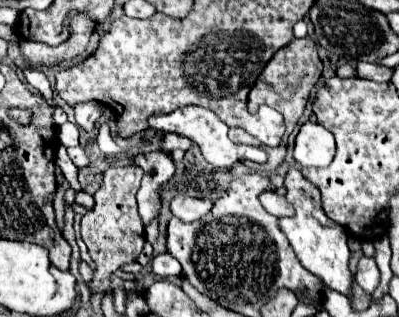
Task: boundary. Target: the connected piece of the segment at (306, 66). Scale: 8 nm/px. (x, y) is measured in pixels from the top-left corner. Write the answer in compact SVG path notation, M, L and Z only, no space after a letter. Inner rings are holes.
M294 38L290 44L286 44L284 48L280 48L280 50L272 56L272 60L266 64L266 68L262 70L260 78L256 80L256 84L252 86L252 90L250 90L250 94L248 94L248 110L250 110L250 114L256 114L256 112L258 112L258 106L262 106L262 104L266 104L266 106L278 110L278 112L284 116L286 134L284 134L280 146L276 146L276 148L258 144L258 146L268 154L268 160L262 162L262 164L246 160L244 164L246 164L250 170L254 170L254 172L260 172L260 170L262 170L262 172L272 172L272 170L284 160L284 156L286 156L286 140L288 140L290 132L294 130L294 126L298 124L298 120L300 120L300 116L302 116L302 112L304 112L304 106L306 106L306 102L308 102L308 98L310 98L310 92L312 92L312 88L316 86L318 78L322 76L322 70L324 70L322 60L318 58L316 44L314 44L310 38L300 38L300 40Z

